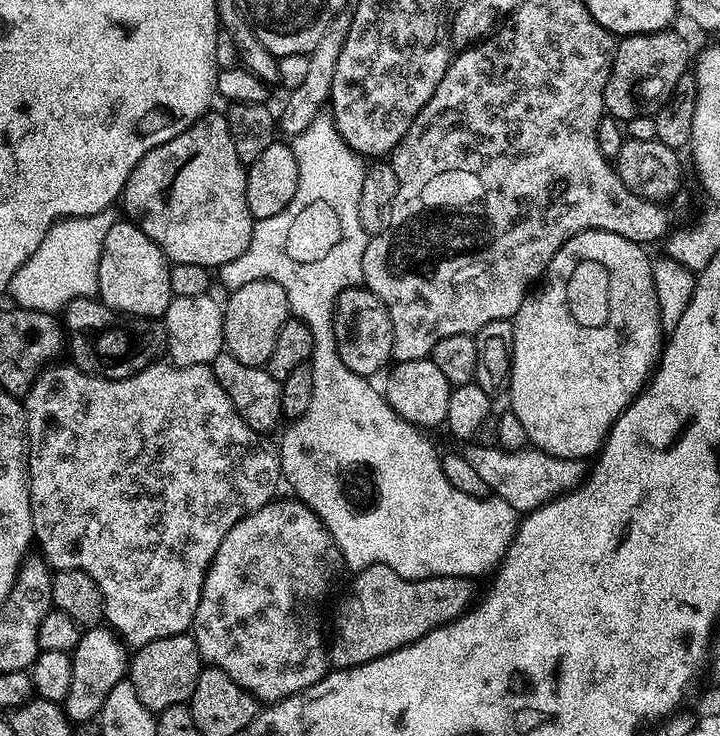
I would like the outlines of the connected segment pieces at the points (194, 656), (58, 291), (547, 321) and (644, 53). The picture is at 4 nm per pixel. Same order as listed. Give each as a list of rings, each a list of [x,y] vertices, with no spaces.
[[[191,634],[158,638],[146,646],[135,649],[131,653],[126,673],[134,690],[138,690],[138,698],[142,698],[142,706],[146,706],[153,714],[158,714],[175,704],[188,704],[194,694],[194,686],[198,686],[202,661],[196,640]]]
[[[111,211],[99,212],[93,216],[71,216],[69,220],[58,220],[42,238],[42,246],[30,254],[28,261],[14,274],[7,292],[14,296],[18,308],[38,310],[39,312],[59,313],[69,301],[79,296],[95,297],[100,291],[98,286],[98,262],[102,254],[102,242],[106,242],[106,230],[114,222]]]
[[[580,232],[574,238],[567,240],[554,254],[547,270],[542,277],[542,283],[531,294],[524,297],[522,306],[512,317],[514,330],[514,358],[512,359],[512,380],[508,383],[507,399],[512,399],[510,410],[518,414],[522,427],[526,429],[529,441],[543,452],[554,454],[558,458],[584,460],[599,453],[600,447],[608,436],[608,431],[614,426],[617,416],[621,416],[640,389],[648,383],[658,364],[662,351],[662,329],[660,327],[660,311],[654,290],[652,277],[653,257],[647,256],[645,245],[636,244],[630,238],[622,238],[622,234],[609,232]]]
[[[676,30],[623,37],[616,45],[610,78],[606,82],[605,113],[621,122],[655,113],[674,90],[678,78],[689,68],[688,44]]]

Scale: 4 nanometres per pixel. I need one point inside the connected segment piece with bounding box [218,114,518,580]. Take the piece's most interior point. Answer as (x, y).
(421, 527)

